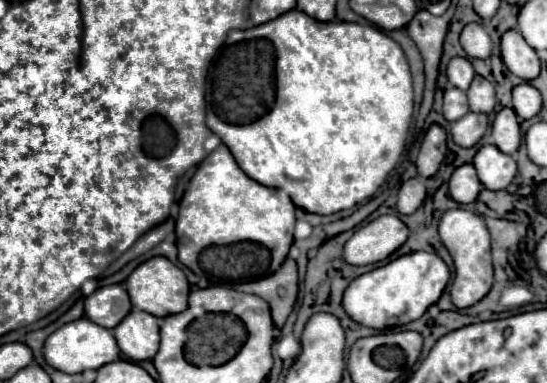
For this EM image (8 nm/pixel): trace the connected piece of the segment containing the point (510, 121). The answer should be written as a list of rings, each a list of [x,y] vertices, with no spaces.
[[[502,108],[496,114],[492,124],[492,138],[494,138],[494,144],[506,154],[514,154],[518,150],[522,136],[520,136],[518,116],[512,108]]]

